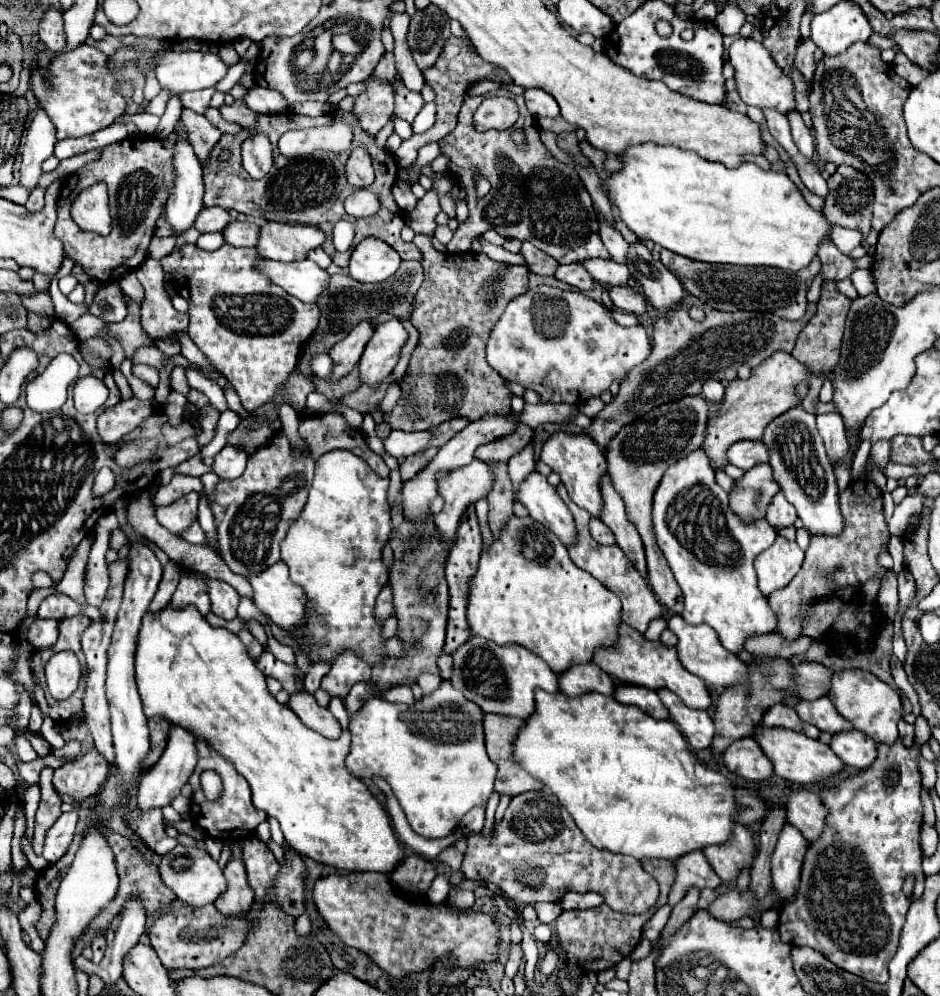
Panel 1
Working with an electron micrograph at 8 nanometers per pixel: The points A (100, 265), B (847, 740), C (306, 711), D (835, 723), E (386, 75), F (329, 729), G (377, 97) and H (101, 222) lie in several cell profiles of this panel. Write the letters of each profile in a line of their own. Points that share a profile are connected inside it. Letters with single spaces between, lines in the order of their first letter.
A
B
C F
D
E
G
H

